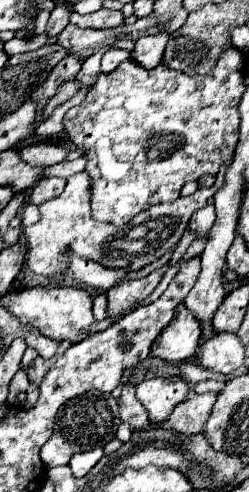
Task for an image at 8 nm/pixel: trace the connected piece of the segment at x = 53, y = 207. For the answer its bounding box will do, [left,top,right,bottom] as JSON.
[22,165,230,277]

